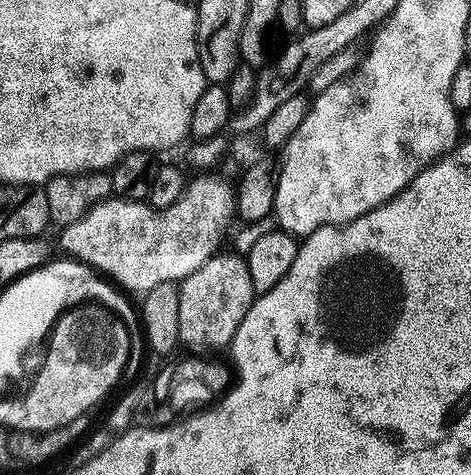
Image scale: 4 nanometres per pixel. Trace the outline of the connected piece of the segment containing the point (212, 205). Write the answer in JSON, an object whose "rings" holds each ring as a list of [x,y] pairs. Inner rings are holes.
{"rings":[[[197,174],[194,180],[192,177],[185,185],[185,193],[166,208],[150,208],[148,203],[135,200],[104,200],[102,204],[97,204],[90,212],[83,214],[79,222],[64,225],[60,229],[61,248],[65,251],[62,253],[82,264],[88,264],[126,293],[144,294],[160,283],[184,280],[195,270],[199,270],[199,266],[203,266],[203,262],[211,259],[222,247],[221,239],[224,238],[229,223],[234,223],[235,220],[234,189],[230,185],[228,188],[219,177],[209,175],[213,174]]]}

